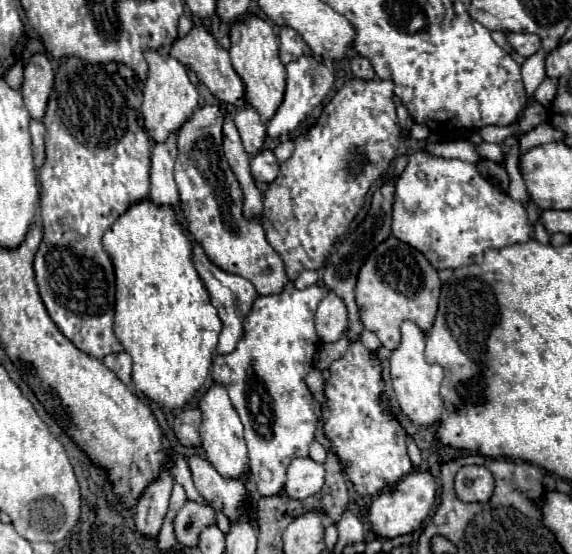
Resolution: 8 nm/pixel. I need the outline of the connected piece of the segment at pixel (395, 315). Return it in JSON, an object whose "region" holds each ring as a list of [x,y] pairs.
{"region":[[[390,236],[378,244],[364,260],[356,282],[356,304],[360,322],[366,330],[374,332],[386,350],[394,350],[400,344],[400,322],[412,320],[422,330],[430,330],[440,296],[438,272],[416,248]]]}

